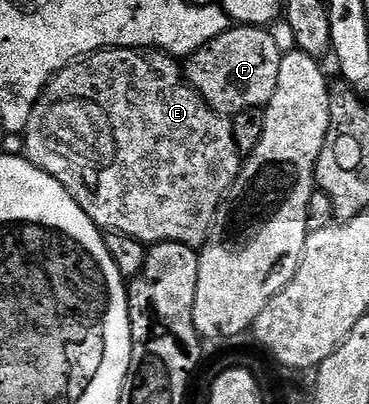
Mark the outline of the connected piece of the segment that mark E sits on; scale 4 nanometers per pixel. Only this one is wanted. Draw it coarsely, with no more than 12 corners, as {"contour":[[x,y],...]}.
{"contour":[[168,52],[46,85],[31,160],[96,227],[201,249],[242,173]]}

